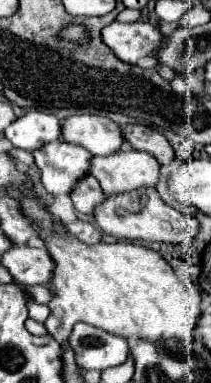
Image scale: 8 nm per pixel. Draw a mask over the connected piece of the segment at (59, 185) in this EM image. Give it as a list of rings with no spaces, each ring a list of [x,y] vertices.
[[[62,139],[46,143],[44,147],[34,151],[34,161],[42,173],[42,185],[46,187],[48,193],[52,195],[60,195],[60,193],[70,193],[72,187],[88,173],[88,159],[92,155],[88,151],[84,151],[82,147],[76,147],[72,143],[64,143]]]

